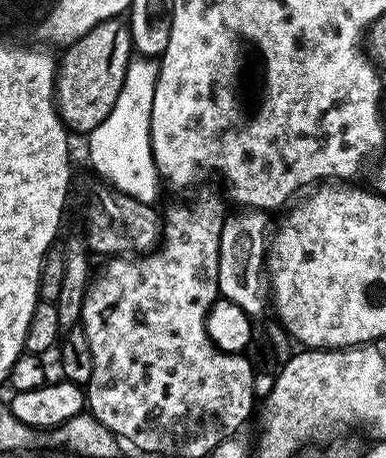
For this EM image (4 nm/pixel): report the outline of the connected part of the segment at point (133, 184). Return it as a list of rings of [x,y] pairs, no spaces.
[[[143,56],[133,57],[126,68],[126,80],[122,84],[122,92],[118,92],[118,100],[114,100],[114,108],[110,108],[110,116],[98,124],[92,133],[87,135],[88,158],[96,169],[97,179],[103,180],[113,190],[139,202],[155,203],[162,191],[162,179],[152,155],[152,133],[150,120],[154,108],[154,88],[160,75],[159,61]]]

